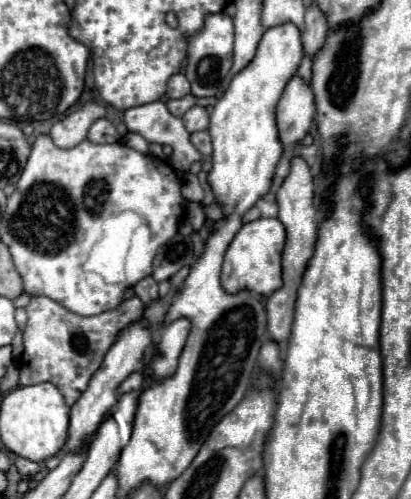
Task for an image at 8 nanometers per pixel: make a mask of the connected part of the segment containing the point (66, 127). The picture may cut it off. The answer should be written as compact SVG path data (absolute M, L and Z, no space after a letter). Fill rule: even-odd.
M85 103L77 111L69 113L61 121L57 121L51 127L51 133L49 135L53 137L55 145L59 145L63 149L71 149L71 147L79 145L87 137L87 131L95 123L95 119L101 119L105 115L106 108L103 105Z

